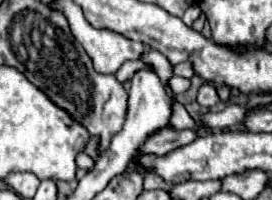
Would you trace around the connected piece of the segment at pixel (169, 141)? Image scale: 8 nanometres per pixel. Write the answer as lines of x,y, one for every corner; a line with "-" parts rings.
171,128
159,130
155,136
141,144
141,152
133,160
141,160
145,152
153,152
155,156
165,156
165,152
173,152
173,148
181,148
181,144
189,144
197,138
197,130
181,130
175,132

